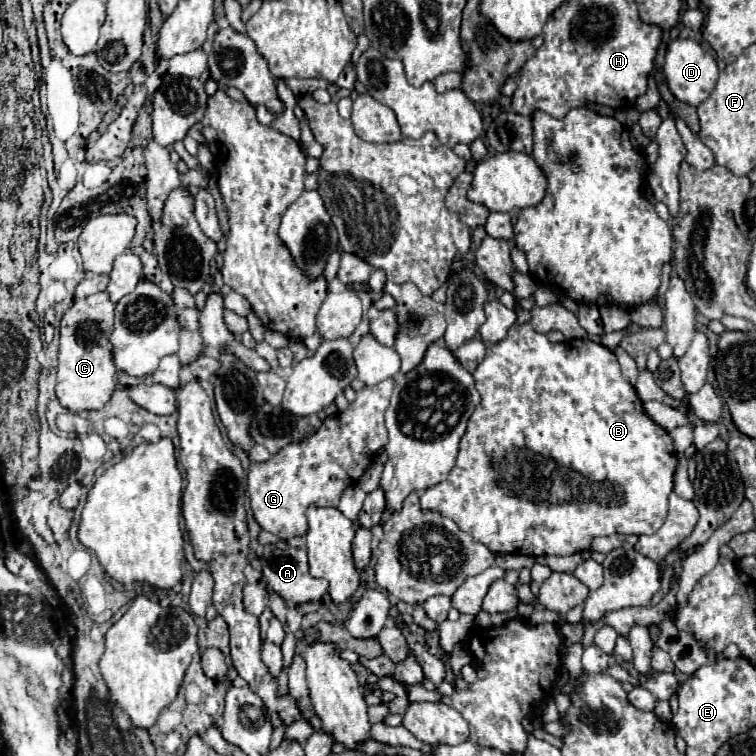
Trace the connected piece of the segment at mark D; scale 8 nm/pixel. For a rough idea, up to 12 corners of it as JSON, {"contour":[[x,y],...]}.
{"contour":[[698,42],[668,46],[664,76],[680,102],[698,106],[718,80]]}

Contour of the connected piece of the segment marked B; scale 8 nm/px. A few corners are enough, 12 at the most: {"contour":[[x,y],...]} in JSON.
{"contour":[[486,346],[448,478],[490,552],[654,534],[672,438],[616,356]]}

